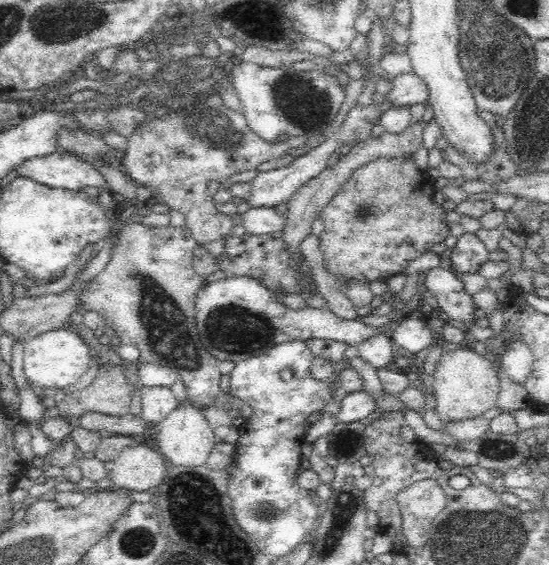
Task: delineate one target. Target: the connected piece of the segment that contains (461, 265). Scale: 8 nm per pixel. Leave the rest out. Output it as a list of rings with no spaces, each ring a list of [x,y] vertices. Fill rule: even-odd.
[[[474,233],[463,234],[451,253],[451,270],[458,275],[477,273],[490,253]]]

